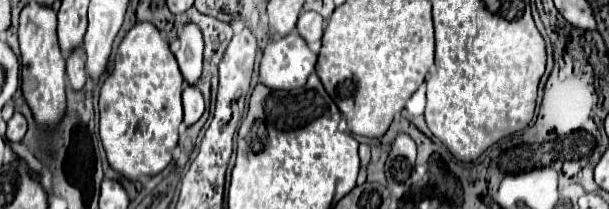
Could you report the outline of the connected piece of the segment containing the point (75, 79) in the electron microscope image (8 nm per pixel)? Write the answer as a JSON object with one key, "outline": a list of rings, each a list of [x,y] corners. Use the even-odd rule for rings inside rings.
{"outline":[[[77,47],[77,51],[71,51],[67,55],[67,77],[69,77],[69,85],[73,89],[81,89],[85,85],[85,81],[87,81],[83,49],[81,47]]]}

